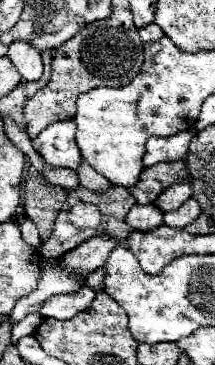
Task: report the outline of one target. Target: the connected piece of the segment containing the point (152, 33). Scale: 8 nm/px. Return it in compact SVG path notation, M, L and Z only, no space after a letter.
M151 23L151 25L145 25L143 29L139 29L139 35L143 41L159 41L163 37L163 31L159 29L157 23Z

